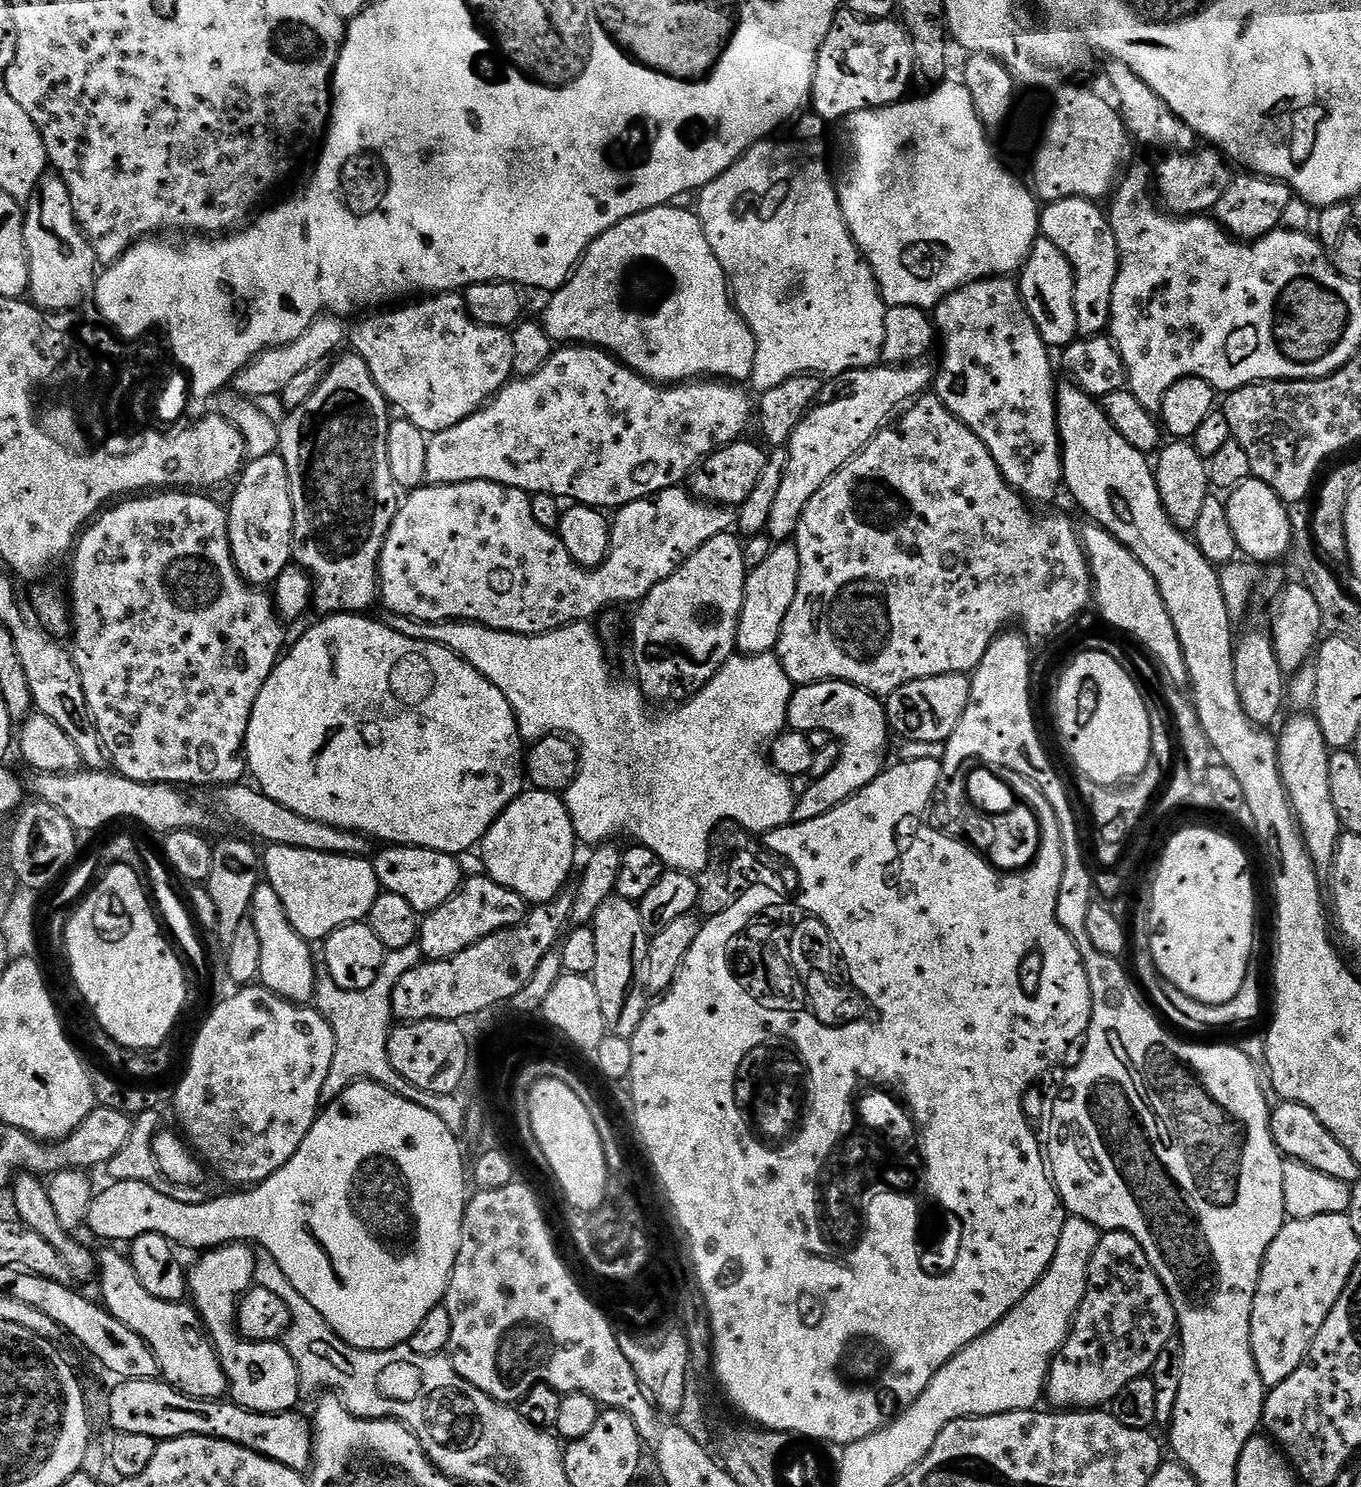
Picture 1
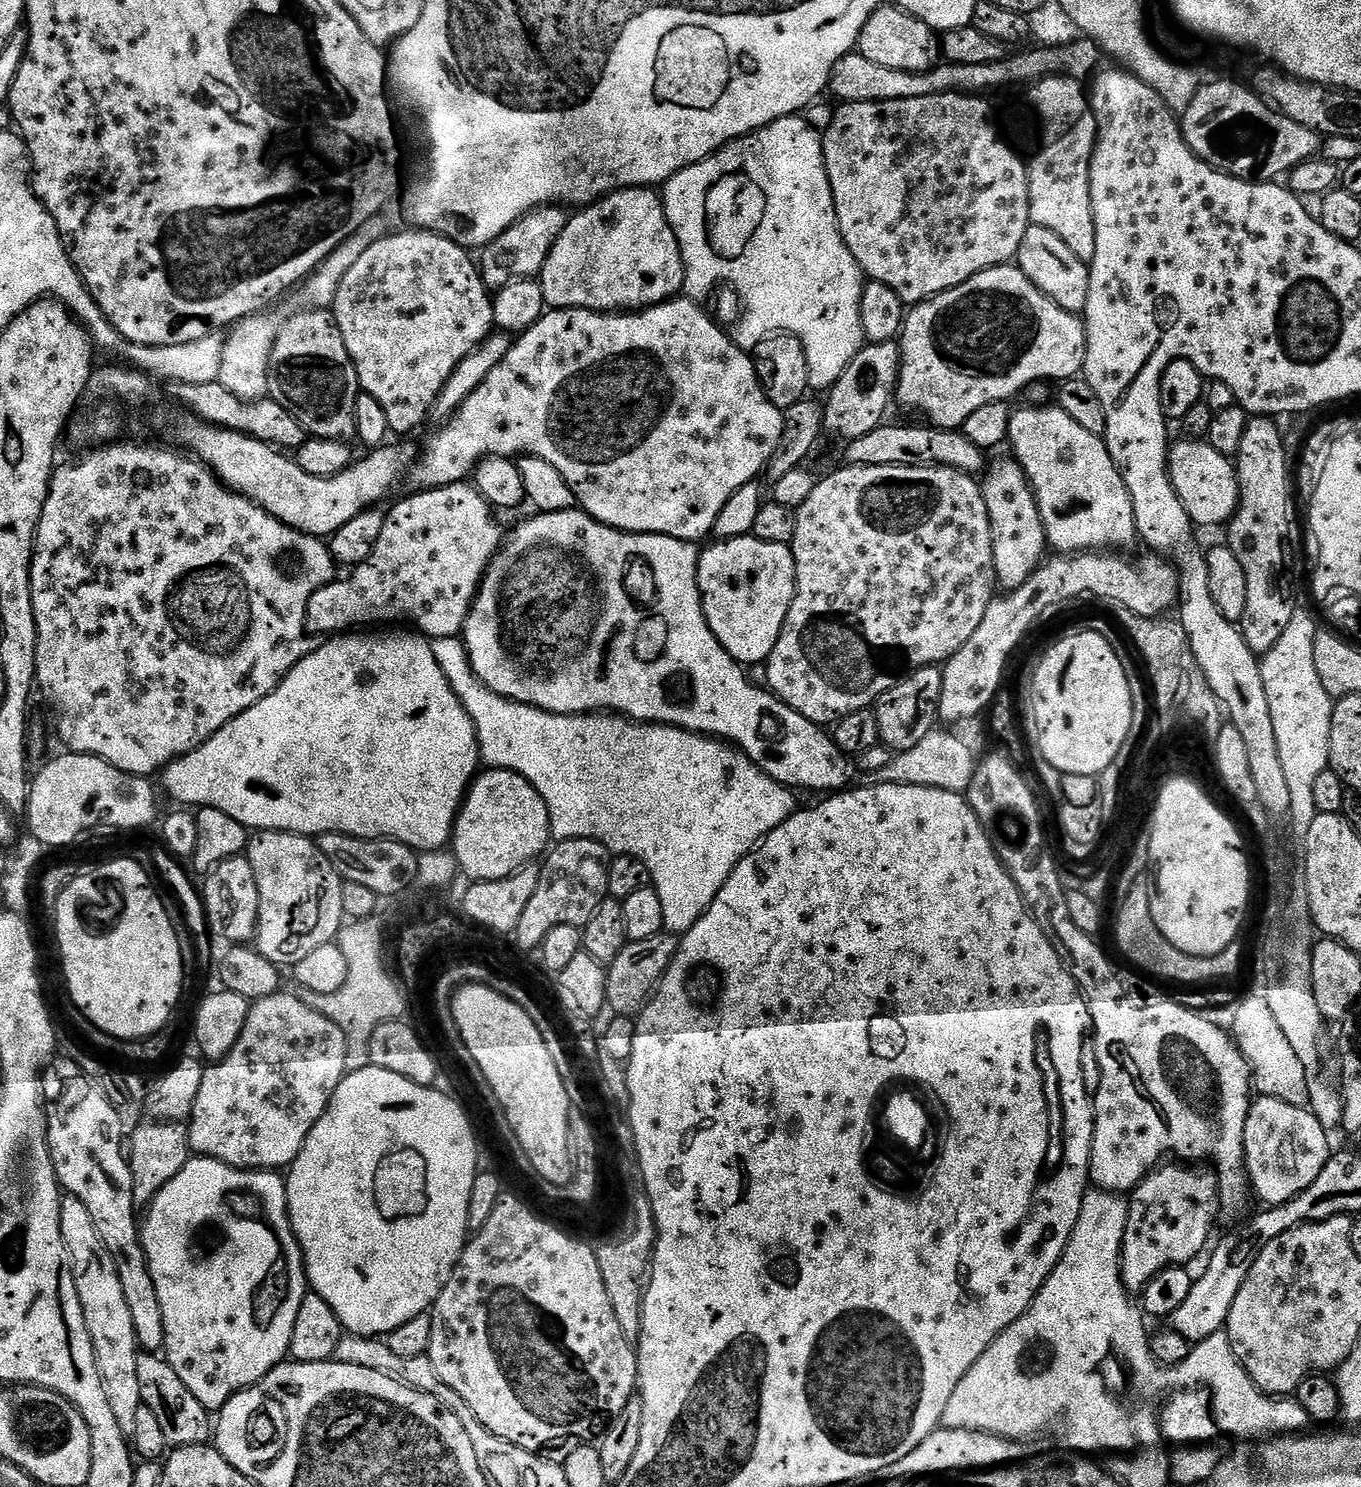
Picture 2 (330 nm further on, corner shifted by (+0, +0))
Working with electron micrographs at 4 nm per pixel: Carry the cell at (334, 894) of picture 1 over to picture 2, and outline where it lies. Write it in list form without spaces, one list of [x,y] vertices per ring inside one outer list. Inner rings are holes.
[[[257,831],[249,839],[246,855],[254,870],[254,879],[258,881],[258,926],[254,948],[262,958],[277,966],[294,966],[318,950],[318,946],[333,943],[340,934],[346,917],[342,910],[342,886],[344,881],[330,866],[326,854],[322,854],[319,843],[307,836],[293,832]]]

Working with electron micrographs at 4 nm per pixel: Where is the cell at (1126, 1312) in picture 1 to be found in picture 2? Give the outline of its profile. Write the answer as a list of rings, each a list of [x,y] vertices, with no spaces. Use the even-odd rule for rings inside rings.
[[[1164,1162],[1153,1168],[1148,1177],[1137,1188],[1132,1189],[1128,1200],[1126,1234],[1122,1238],[1120,1251],[1120,1277],[1124,1288],[1130,1294],[1143,1292],[1144,1287],[1162,1270],[1173,1266],[1191,1265],[1191,1260],[1204,1247],[1209,1247],[1208,1235],[1211,1234],[1212,1223],[1222,1207],[1220,1185],[1211,1171],[1199,1172],[1196,1168],[1199,1167],[1189,1166],[1184,1162]]]

